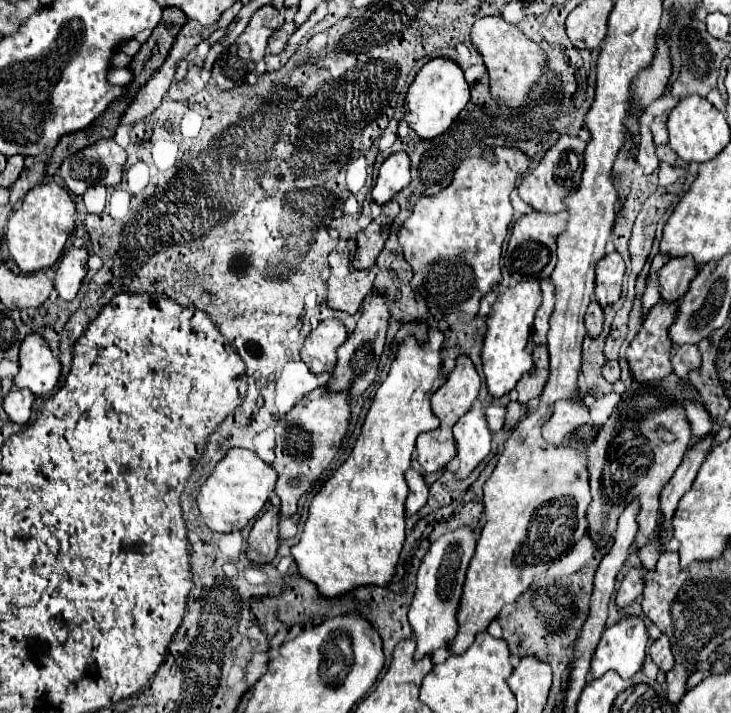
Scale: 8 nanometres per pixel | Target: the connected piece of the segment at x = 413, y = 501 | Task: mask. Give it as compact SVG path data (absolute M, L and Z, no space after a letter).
M409 468L405 472L405 480L409 484L409 496L407 496L407 502L405 502L405 510L407 510L407 514L415 514L419 508L425 506L429 486L427 486L423 474L419 474L413 468Z

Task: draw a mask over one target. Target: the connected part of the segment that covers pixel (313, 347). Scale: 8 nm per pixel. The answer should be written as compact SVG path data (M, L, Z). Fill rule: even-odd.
M323 320L315 330L311 330L301 348L301 358L313 374L331 374L337 362L335 350L345 342L347 330L341 320Z

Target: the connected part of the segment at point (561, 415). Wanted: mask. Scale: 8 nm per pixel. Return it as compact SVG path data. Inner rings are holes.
M559 400L555 404L555 412L549 418L549 422L543 426L543 438L549 444L567 444L567 438L571 438L571 434L575 432L577 426L583 424L593 424L589 418L589 410L583 402L569 402L569 400Z

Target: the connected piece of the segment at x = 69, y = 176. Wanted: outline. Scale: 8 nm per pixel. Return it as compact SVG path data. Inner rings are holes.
M105 140L65 158L59 176L65 180L69 192L73 192L75 196L83 196L85 190L91 186L117 186L121 182L125 160L127 160L127 152L115 140Z

